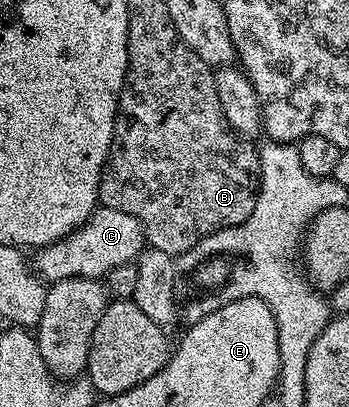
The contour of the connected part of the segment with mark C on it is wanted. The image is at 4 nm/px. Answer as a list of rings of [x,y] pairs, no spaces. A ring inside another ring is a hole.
[[[97,206],[81,227],[58,242],[39,248],[35,252],[34,267],[40,278],[49,284],[57,283],[59,279],[100,279],[115,267],[129,266],[145,247],[142,225],[130,217],[130,213]]]

